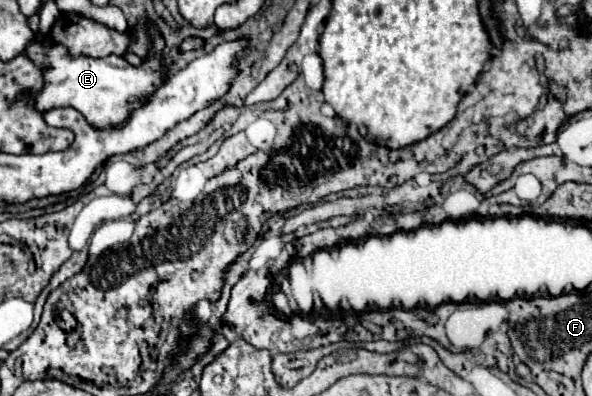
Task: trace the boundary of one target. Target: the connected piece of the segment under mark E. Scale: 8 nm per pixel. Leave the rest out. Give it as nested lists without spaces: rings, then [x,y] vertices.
[[[150,29],[152,33],[152,47],[154,55],[142,63],[140,67],[132,67],[124,57],[104,57],[104,59],[90,59],[90,57],[70,57],[66,47],[62,45],[46,45],[42,41],[28,43],[22,51],[24,57],[28,57],[44,77],[44,87],[40,91],[32,91],[30,97],[34,101],[34,109],[40,113],[46,113],[56,107],[74,107],[78,109],[86,121],[94,127],[120,127],[126,119],[130,109],[138,107],[144,97],[148,97],[154,87],[162,85],[162,49],[164,39],[158,35],[156,29]]]

